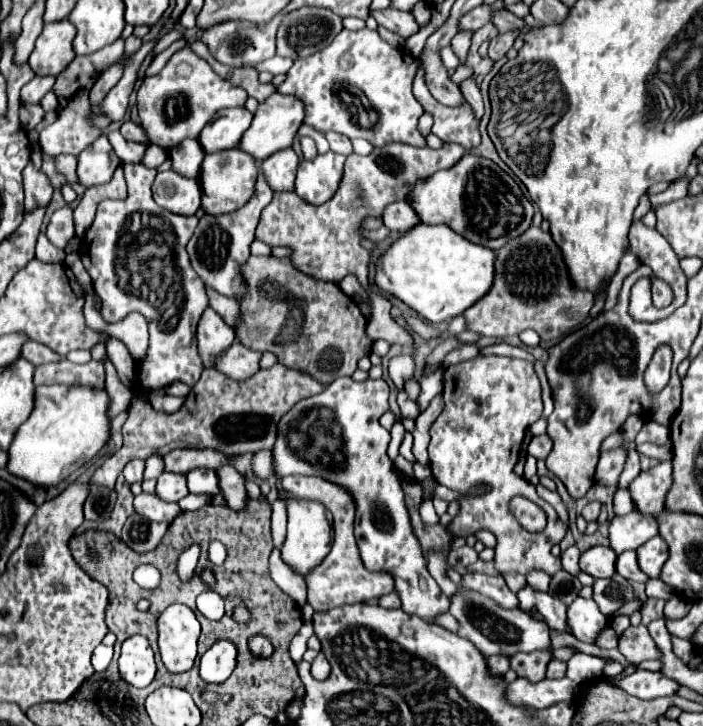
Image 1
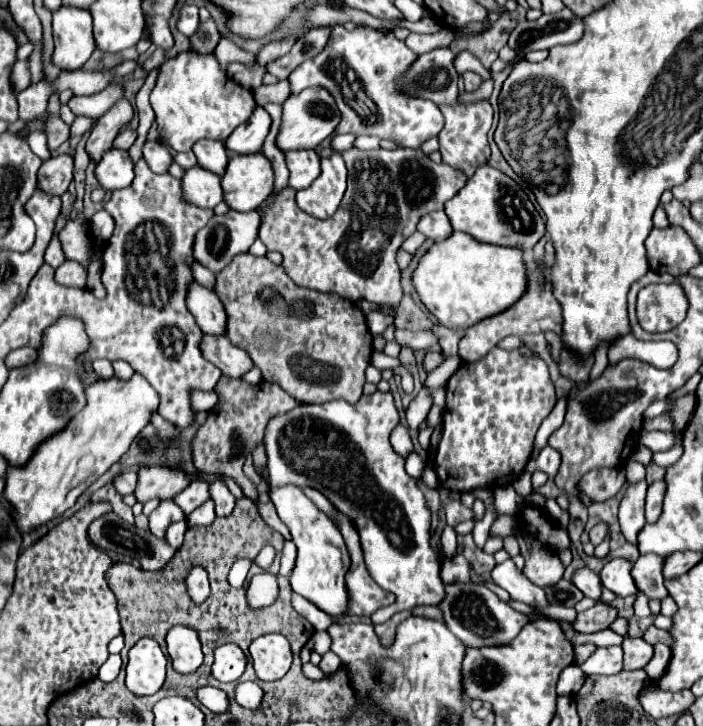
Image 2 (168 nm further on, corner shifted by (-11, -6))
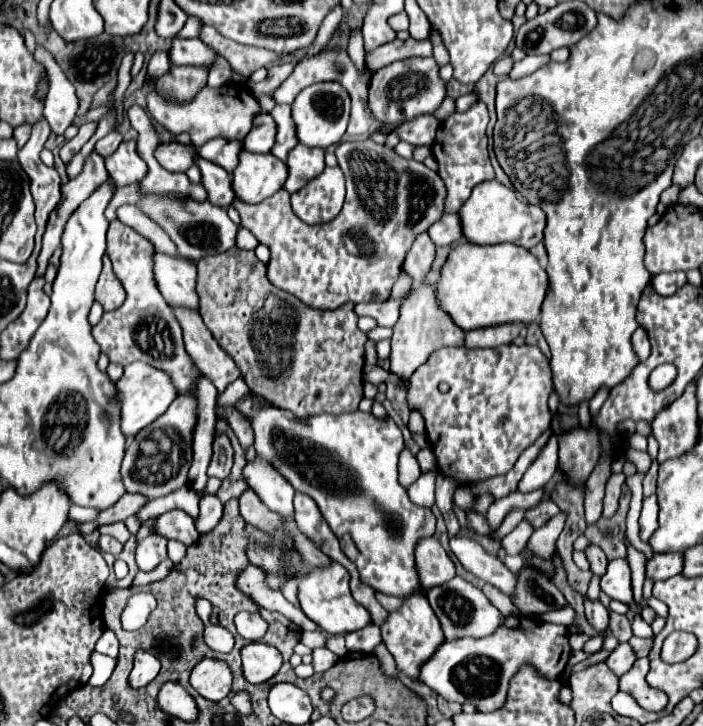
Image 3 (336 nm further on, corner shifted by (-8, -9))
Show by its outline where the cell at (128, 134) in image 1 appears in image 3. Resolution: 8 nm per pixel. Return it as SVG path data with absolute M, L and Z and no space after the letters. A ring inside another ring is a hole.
M113 130L113 132L109 132L107 136L103 136L101 140L97 140L97 144L95 144L95 152L97 152L99 156L107 158L107 156L111 156L111 154L119 148L121 142L123 142L123 136L121 136L117 130Z

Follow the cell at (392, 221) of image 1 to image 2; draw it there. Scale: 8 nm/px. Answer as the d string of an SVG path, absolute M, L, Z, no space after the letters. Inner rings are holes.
M436 211L436 213L424 215L424 217L418 221L416 229L418 229L424 237L434 239L434 241L442 241L442 239L446 239L446 237L452 233L452 225L450 225L450 221L448 221L448 217L446 217L444 211Z

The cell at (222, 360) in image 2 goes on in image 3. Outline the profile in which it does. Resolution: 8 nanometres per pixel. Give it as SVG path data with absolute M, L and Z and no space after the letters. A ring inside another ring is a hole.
M173 308L173 312L183 330L187 354L193 358L199 372L203 372L203 376L215 384L217 392L225 392L225 388L239 378L239 368L225 352L221 352L221 346L217 346L197 310Z

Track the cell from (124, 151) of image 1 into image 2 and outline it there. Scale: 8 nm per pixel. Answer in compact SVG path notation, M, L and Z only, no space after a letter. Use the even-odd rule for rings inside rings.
M146 141L142 147L142 157L154 173L166 173L168 165L172 163L170 151L160 141Z

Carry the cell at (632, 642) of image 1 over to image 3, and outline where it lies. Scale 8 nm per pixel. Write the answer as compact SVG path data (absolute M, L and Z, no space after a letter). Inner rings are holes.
M619 644L619 646L607 656L605 664L611 668L613 674L623 676L623 674L633 666L635 660L637 660L637 658L635 658L631 646L629 646L629 644Z

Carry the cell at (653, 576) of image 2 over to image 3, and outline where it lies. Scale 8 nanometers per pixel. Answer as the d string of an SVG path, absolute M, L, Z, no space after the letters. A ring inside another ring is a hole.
M665 552L655 554L647 564L647 576L653 580L667 580L671 576L681 574L683 568L683 552Z

